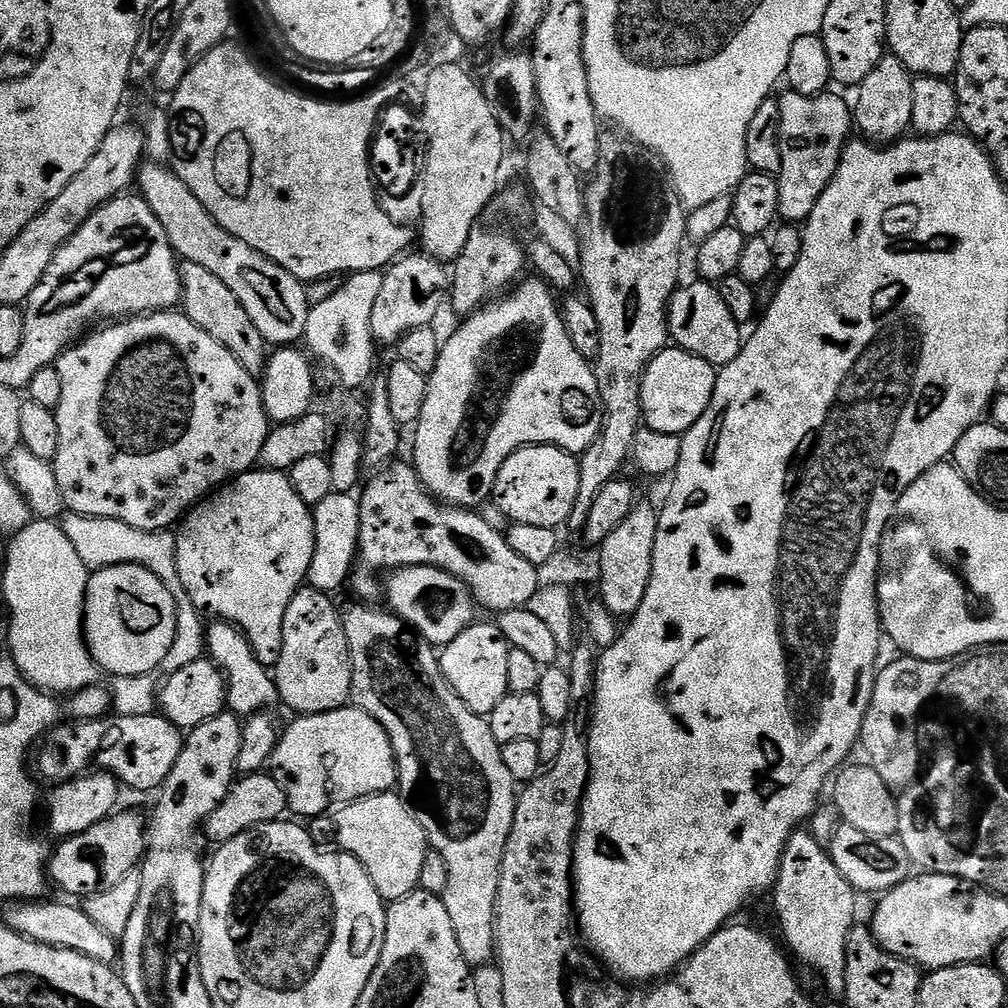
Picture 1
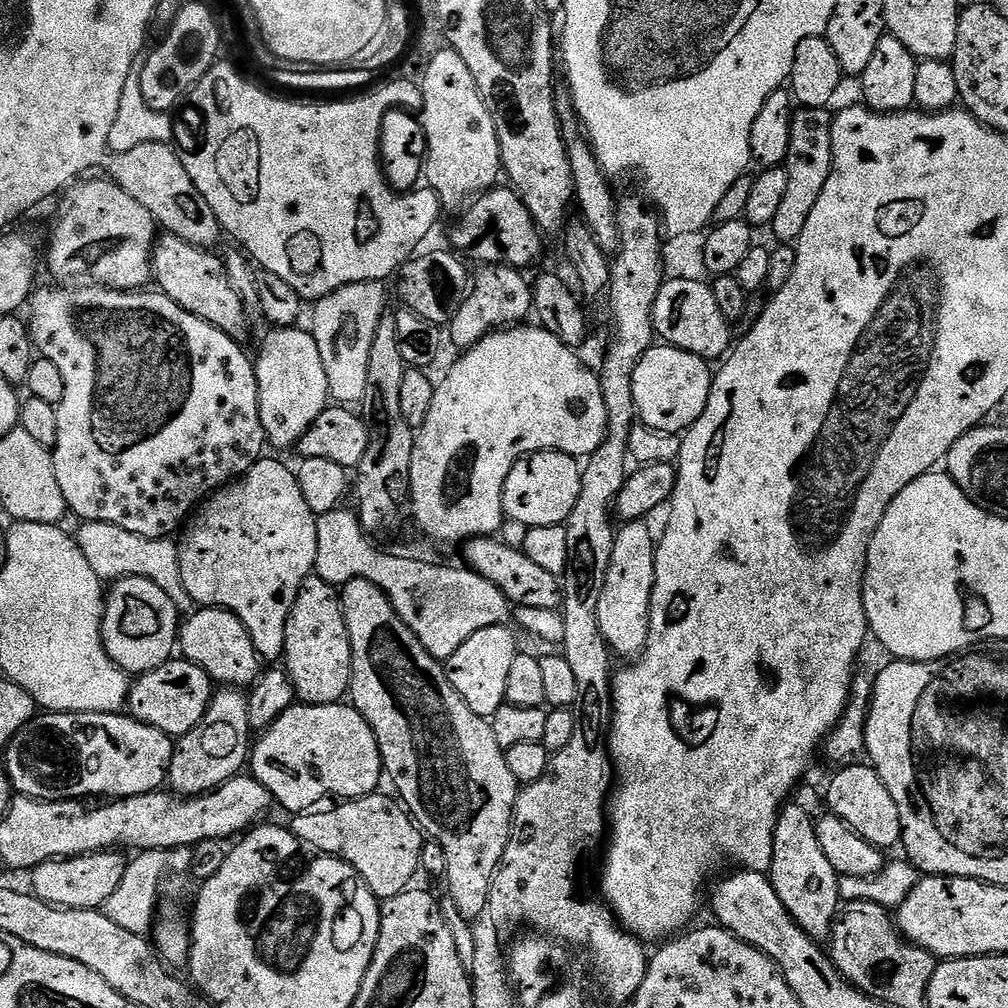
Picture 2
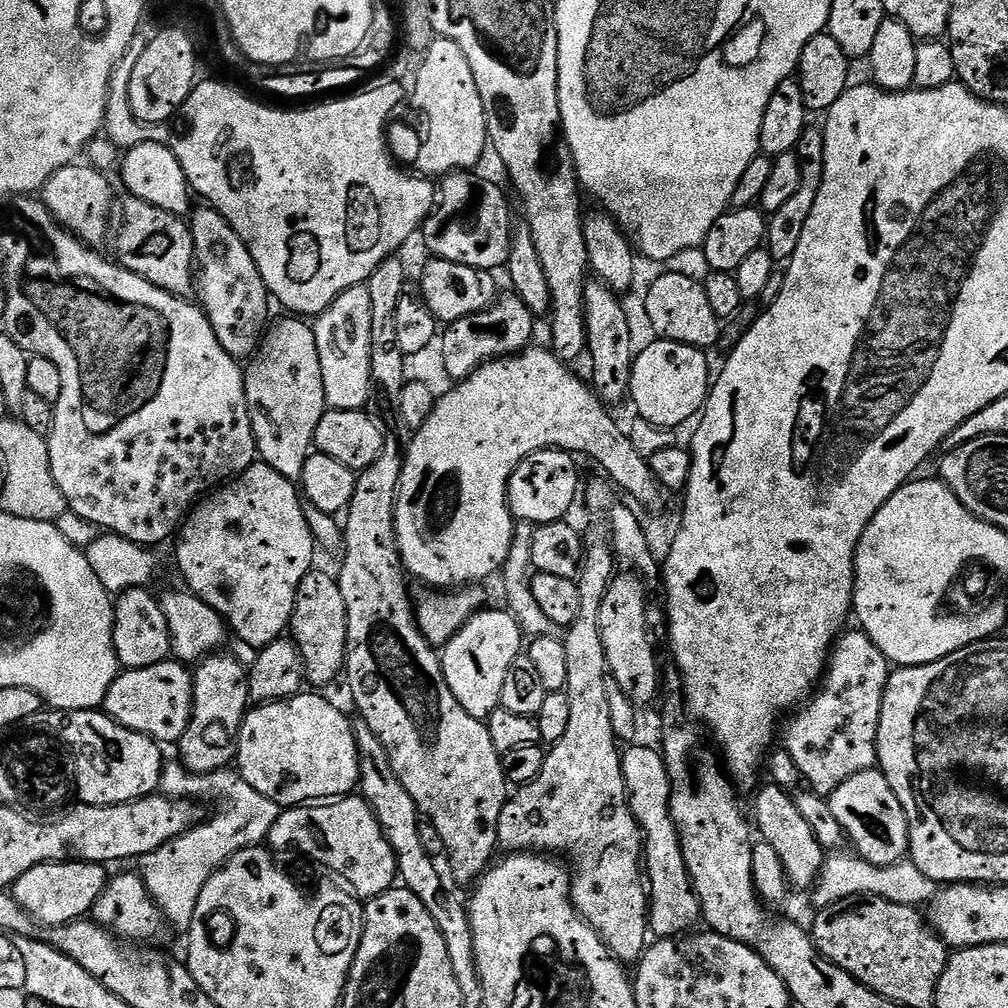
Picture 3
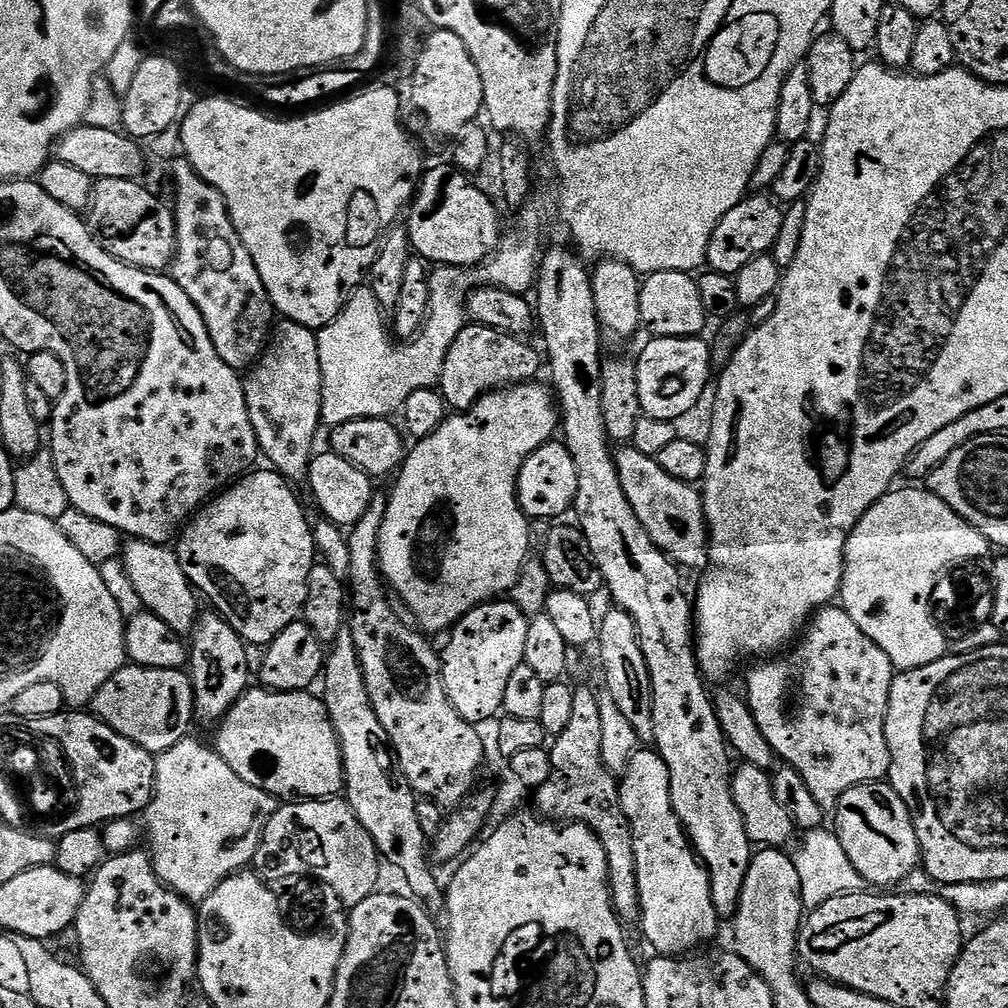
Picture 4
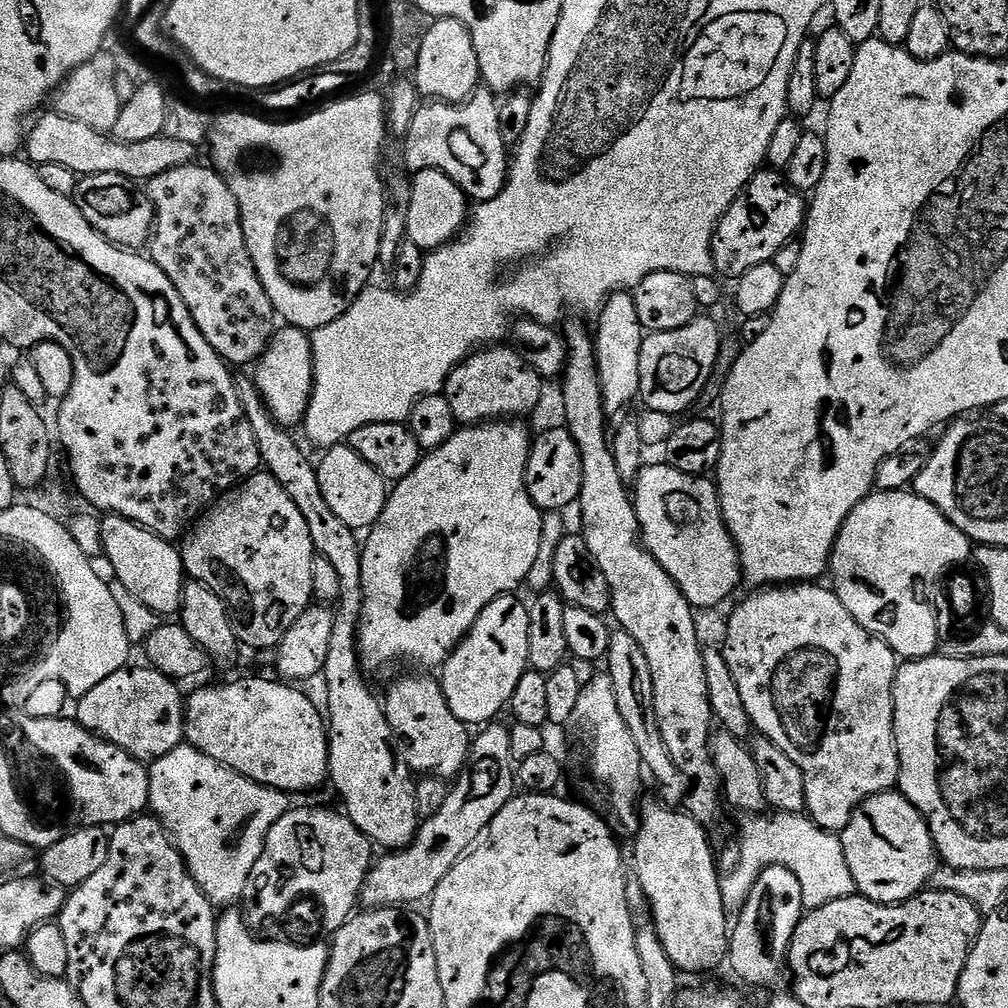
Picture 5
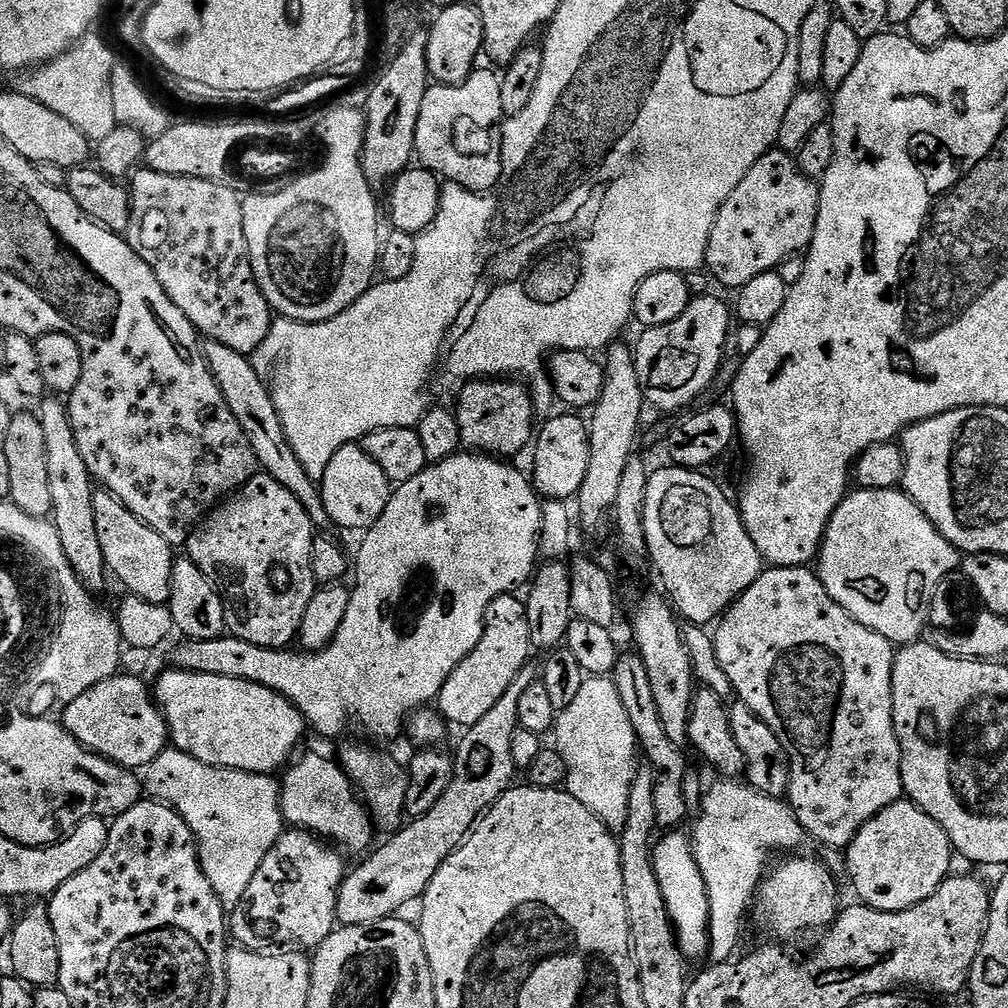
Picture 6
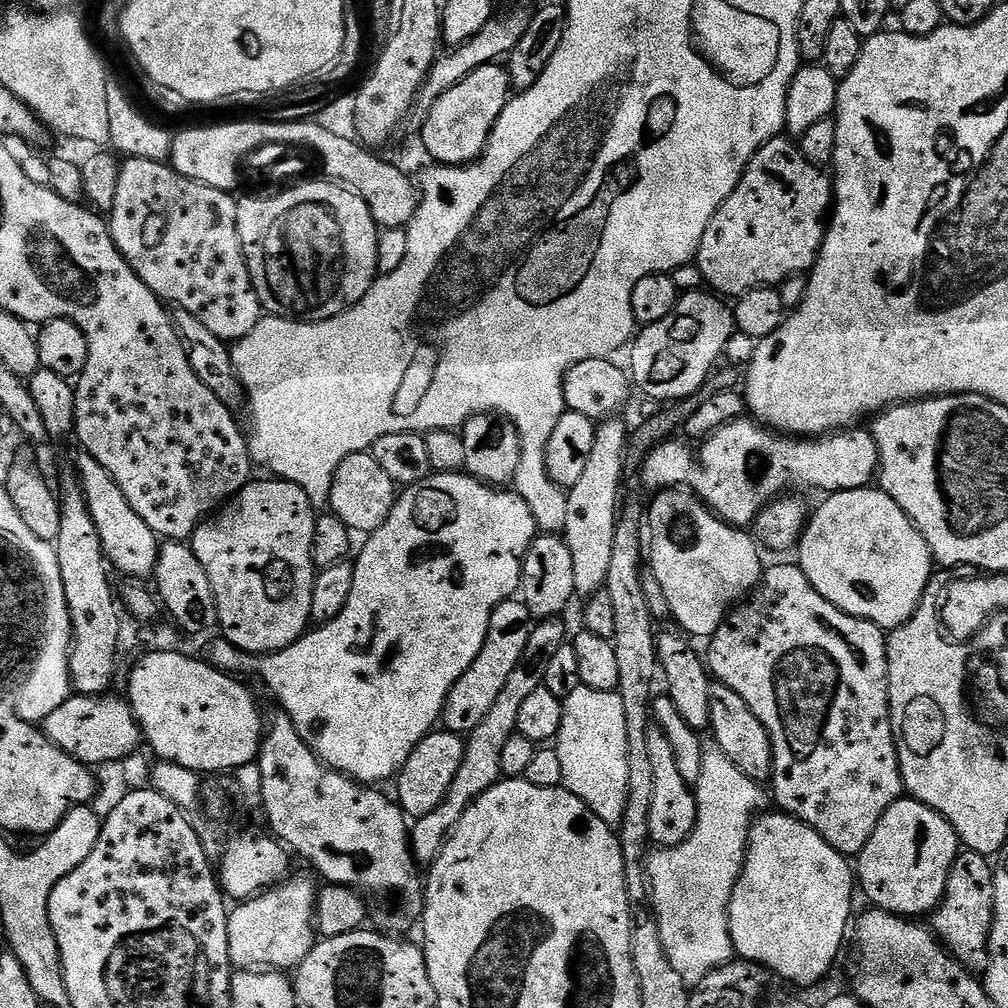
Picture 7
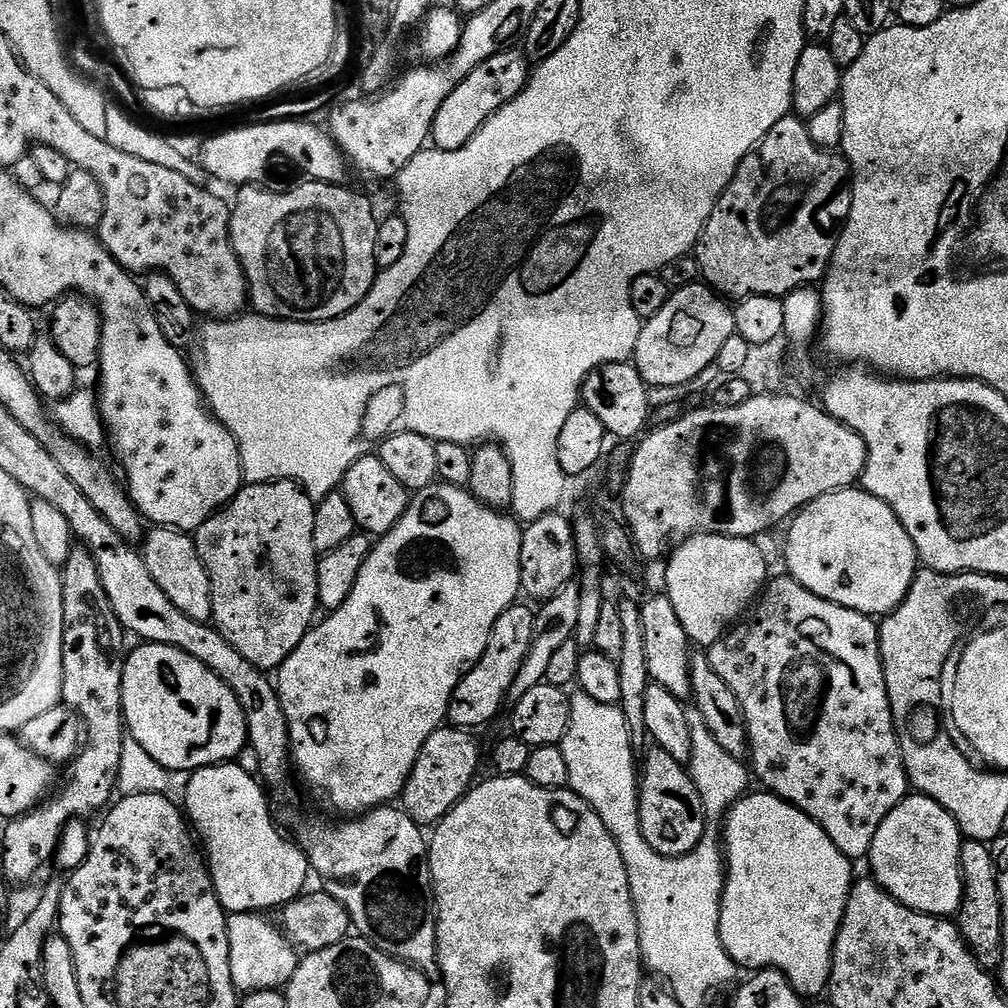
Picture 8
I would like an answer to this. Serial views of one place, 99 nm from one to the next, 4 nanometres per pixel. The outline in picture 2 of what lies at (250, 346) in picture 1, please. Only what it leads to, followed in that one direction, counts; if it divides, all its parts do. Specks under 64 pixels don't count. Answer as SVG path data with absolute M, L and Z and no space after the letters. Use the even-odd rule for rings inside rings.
M161 235L152 245L152 280L155 287L175 304L182 306L182 310L202 318L240 342L248 332L244 298L230 282L224 260L214 253L215 251L199 248L177 236Z

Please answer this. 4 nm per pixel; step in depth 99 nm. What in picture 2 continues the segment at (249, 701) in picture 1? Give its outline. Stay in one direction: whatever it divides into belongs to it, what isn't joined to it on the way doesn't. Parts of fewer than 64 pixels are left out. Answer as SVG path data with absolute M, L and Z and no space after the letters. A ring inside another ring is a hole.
M201 607L194 612L183 619L178 629L177 643L181 655L207 670L208 676L219 685L232 688L251 687L262 671L262 661L245 624L224 608Z

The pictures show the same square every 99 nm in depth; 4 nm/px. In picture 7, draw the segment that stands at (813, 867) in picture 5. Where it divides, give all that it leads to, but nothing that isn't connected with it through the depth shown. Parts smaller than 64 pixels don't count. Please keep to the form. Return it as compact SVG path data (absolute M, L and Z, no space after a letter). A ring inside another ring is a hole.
M712 746L702 754L702 774L698 785L698 807L696 825L692 835L684 844L676 848L660 848L653 851L646 861L646 871L650 885L650 908L658 922L662 934L662 946L670 966L682 974L682 982L695 986L714 969L732 963L734 949L728 925L728 907L734 888L744 870L744 860L748 857L748 836L758 814L769 807L770 796L765 785L759 780L746 778L726 754Z

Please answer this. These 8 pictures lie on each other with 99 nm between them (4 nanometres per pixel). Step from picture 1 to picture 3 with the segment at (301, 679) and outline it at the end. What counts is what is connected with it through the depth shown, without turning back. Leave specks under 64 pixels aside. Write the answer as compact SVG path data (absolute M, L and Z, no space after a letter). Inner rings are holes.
M313 570L302 578L290 625L290 638L298 646L307 683L332 684L341 679L348 659L348 611L342 602L339 579L328 572Z

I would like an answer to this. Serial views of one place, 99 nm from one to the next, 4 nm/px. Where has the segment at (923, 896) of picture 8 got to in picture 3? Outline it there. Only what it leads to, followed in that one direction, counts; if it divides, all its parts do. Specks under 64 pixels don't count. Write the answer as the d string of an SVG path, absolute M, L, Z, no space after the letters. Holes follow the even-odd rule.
M871 768L862 774L854 774L854 778L846 778L846 782L827 797L827 802L845 837L856 847L854 852L859 859L885 868L908 856L908 819L902 810L902 802L898 802L894 790L890 790L890 782L886 782L883 772Z

